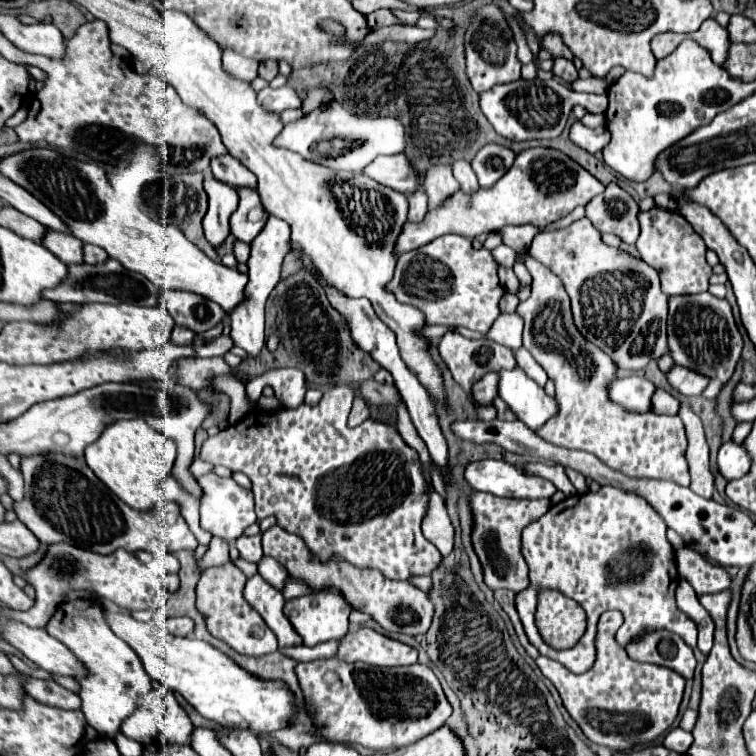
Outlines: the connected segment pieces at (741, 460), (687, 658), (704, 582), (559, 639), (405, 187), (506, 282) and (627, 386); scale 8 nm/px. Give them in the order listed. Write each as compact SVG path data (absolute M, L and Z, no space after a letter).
M733 441L721 445L719 453L717 453L717 467L719 467L719 473L731 481L731 479L739 479L743 477L751 463L749 463L749 455L745 453L743 445L737 445Z
M655 631L643 635L627 647L627 653L635 661L673 669L685 679L691 679L695 671L695 655L691 647L685 645L679 635L673 635L669 631Z
M691 547L679 549L675 553L675 559L679 575L693 585L697 595L717 593L731 585L731 575L727 573L725 567L717 567Z
M541 591L537 627L547 645L553 649L569 649L585 633L587 617L579 603L559 591Z
M379 155L363 169L363 175L407 195L419 187L419 175L411 169L405 155Z
M499 266L498 276L500 279L500 283L507 292L516 294L520 286L519 280L517 279L513 271L511 272L505 271L506 270L503 266Z
M625 377L625 379L615 379L611 383L611 399L625 407L627 411L635 413L651 413L651 399L655 393L655 385L645 379L645 377Z

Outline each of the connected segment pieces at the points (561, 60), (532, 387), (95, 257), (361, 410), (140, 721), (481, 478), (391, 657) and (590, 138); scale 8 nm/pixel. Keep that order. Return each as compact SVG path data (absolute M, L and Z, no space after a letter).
M557 57L557 59L555 59L555 63L553 63L553 73L555 73L559 79L563 79L565 83L571 83L573 79L577 79L577 69L575 69L575 65L573 65L569 59L565 59L565 57Z
M519 367L499 371L499 397L511 407L519 421L533 431L541 429L558 412L558 404Z
M85 245L83 253L85 253L85 263L89 263L89 265L105 263L105 259L109 259L105 255L105 251L101 251L101 247L97 247L97 245Z
M357 395L355 401L353 401L351 415L349 415L349 427L357 427L357 425L361 425L365 419L369 419L369 415L371 415L371 411L369 411L367 401L365 401L363 397Z
M135 709L133 715L129 715L125 719L125 723L121 723L121 733L141 745L149 745L157 737L157 731L153 725L155 725L155 721L149 711Z
M497 459L469 463L465 469L465 479L475 491L487 491L499 497L549 499L557 491L551 481L529 475L525 469Z
M369 627L349 631L337 649L337 657L345 661L361 661L377 667L413 665L417 663L417 651L397 639L385 637Z
M575 121L571 125L569 139L573 139L573 143L587 149L589 153L597 153L609 143L609 131L605 131L605 129L589 129L581 121Z

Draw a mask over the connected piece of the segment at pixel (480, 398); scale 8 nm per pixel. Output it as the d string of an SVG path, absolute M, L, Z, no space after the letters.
M489 373L473 385L473 401L489 405L497 397L497 373Z

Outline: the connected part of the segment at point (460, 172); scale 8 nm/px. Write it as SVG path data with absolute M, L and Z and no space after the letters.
M457 161L457 163L453 163L453 177L459 181L461 191L465 191L467 195L473 195L479 189L477 177L475 177L469 161Z

